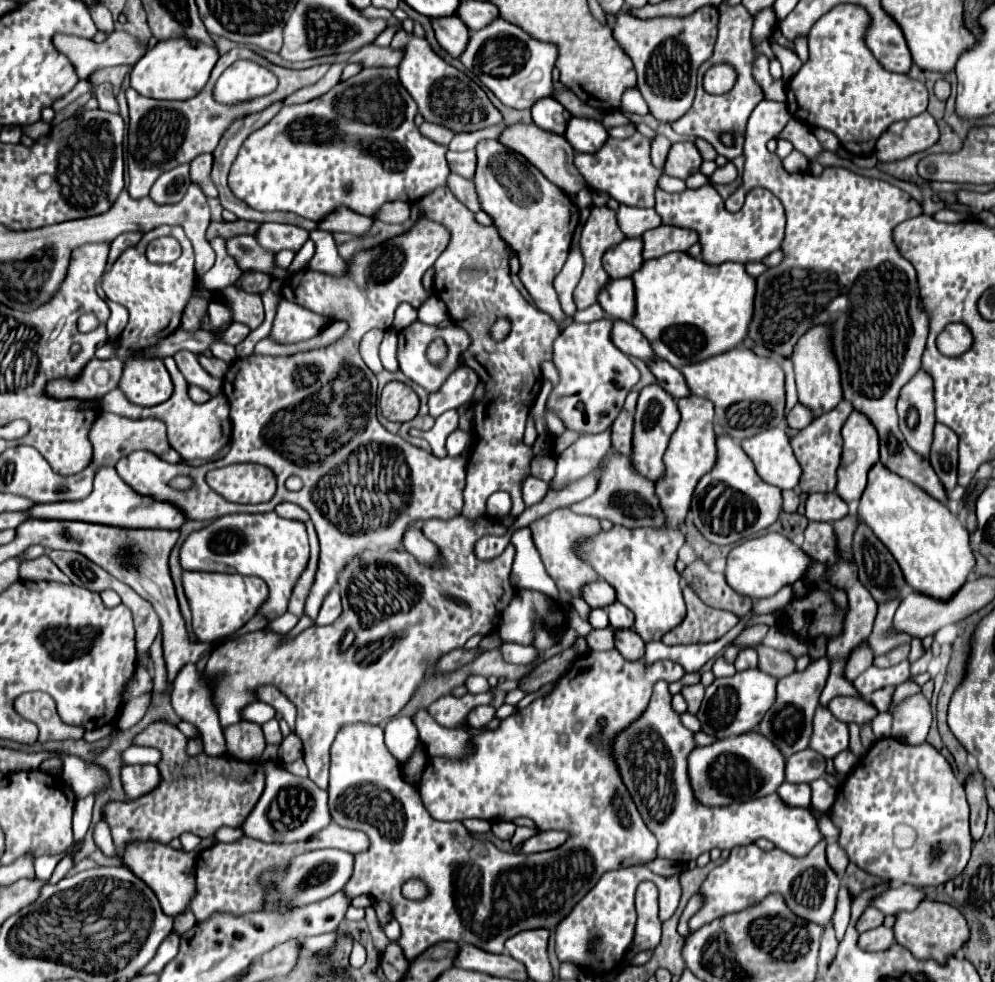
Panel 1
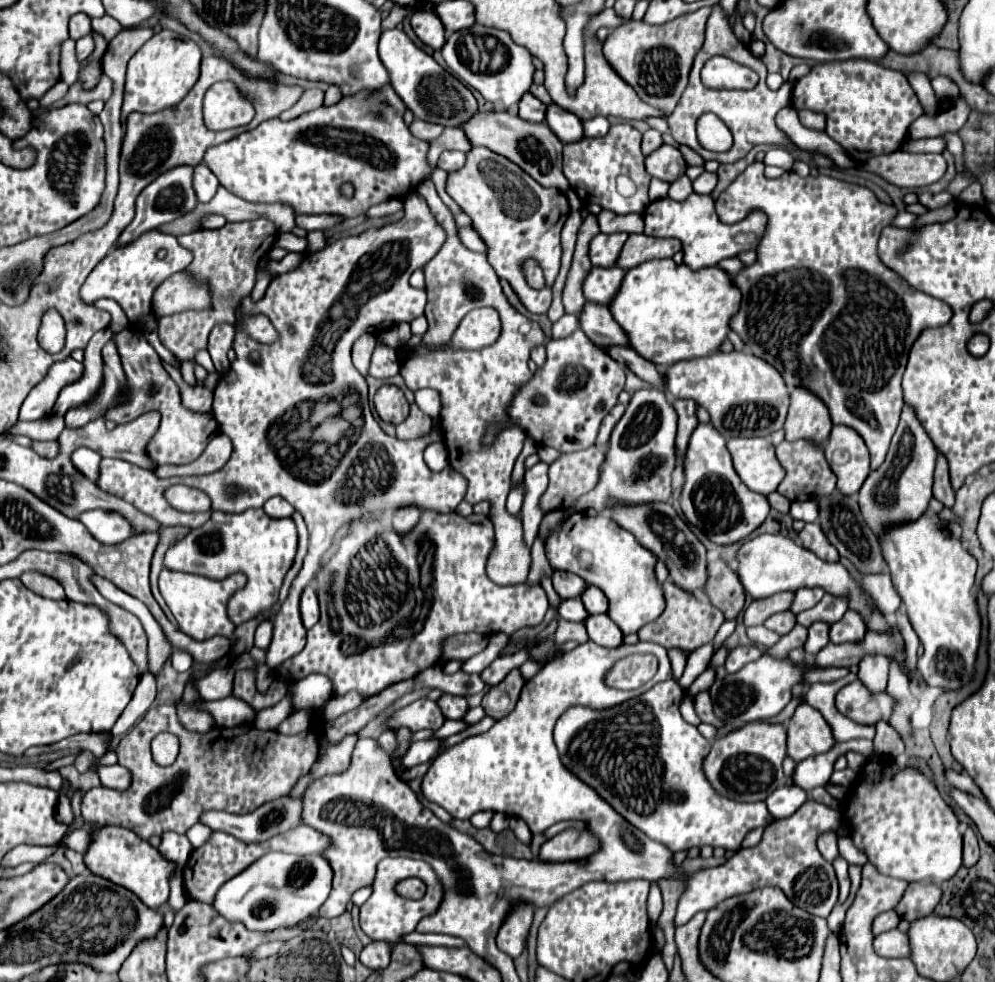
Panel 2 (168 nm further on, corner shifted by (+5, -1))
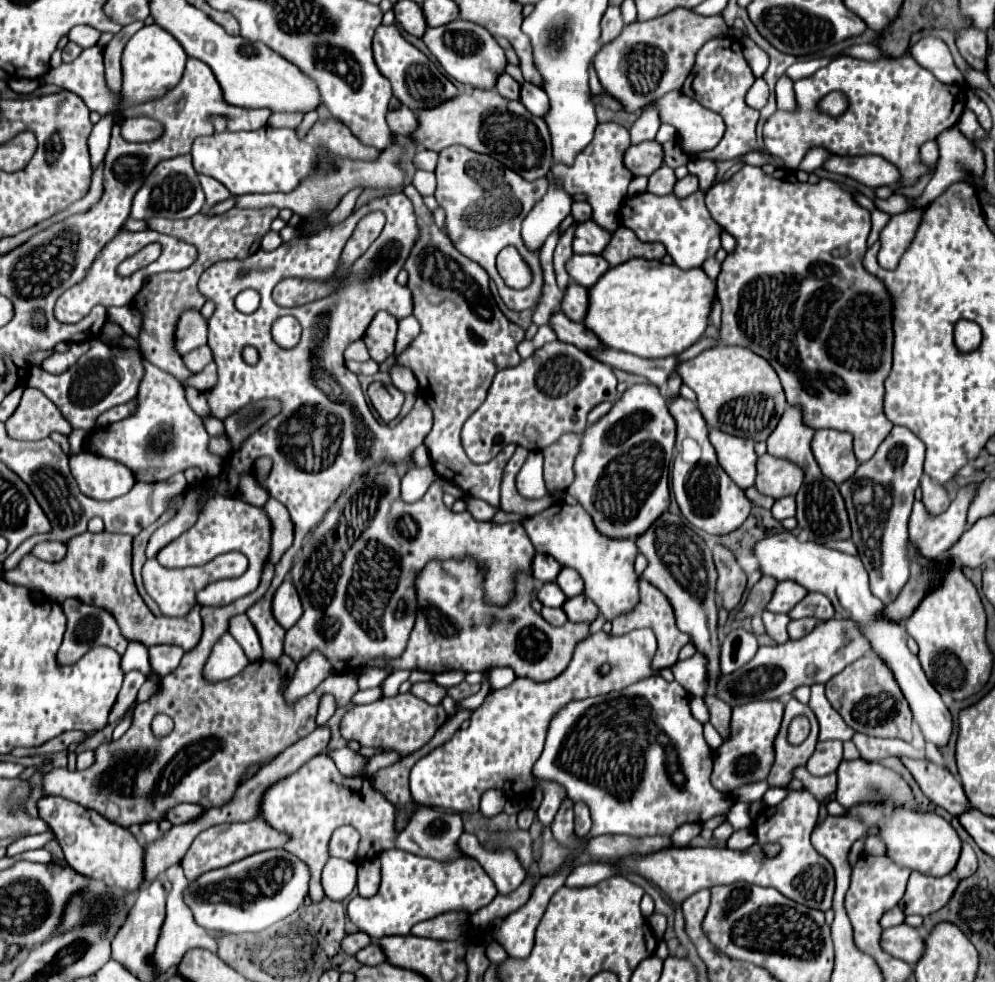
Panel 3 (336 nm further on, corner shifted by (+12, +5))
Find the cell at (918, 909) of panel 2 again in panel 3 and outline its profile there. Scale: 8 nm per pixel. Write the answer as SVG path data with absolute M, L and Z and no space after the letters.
M912 871L906 887L906 895L900 901L900 909L906 915L930 915L942 909L954 895L958 879L952 875L928 877L918 871Z

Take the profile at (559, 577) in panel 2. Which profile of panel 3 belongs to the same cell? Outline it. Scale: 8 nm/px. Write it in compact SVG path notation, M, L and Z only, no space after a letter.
M536 553L532 559L532 575L534 579L538 579L540 583L548 583L548 581L556 581L556 573L560 573L560 563L554 561L554 557Z

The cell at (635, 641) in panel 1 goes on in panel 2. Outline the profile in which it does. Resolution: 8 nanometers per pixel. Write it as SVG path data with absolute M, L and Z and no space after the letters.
M589 615L587 617L587 633L591 635L591 641L595 641L601 647L621 647L623 645L623 633L615 623L611 623L609 615Z

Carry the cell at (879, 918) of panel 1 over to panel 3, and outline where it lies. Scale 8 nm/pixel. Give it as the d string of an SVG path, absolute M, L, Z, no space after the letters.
M894 907L894 909L890 909L890 911L886 911L884 913L884 917L882 917L882 927L884 929L888 929L888 927L894 927L894 925L900 925L900 923L904 923L904 913L902 913L902 909L900 907Z

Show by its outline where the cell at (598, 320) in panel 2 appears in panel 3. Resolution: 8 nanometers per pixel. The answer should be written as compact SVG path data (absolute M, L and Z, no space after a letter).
M568 283L568 289L564 291L564 299L562 299L562 311L568 319L572 321L584 321L588 309L588 289L584 289L582 285L576 283Z

